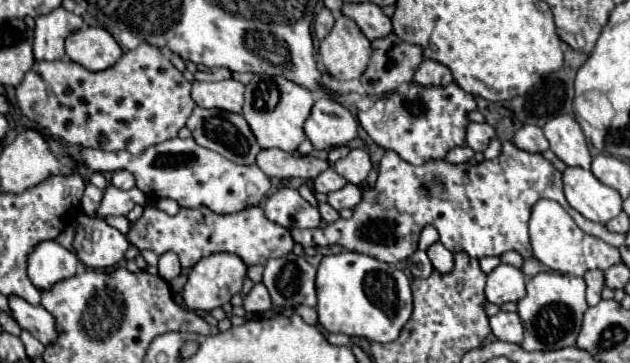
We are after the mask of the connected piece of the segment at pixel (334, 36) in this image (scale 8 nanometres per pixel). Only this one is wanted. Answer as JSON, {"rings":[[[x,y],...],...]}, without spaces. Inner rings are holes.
{"rings":[[[339,16],[333,30],[321,40],[319,56],[333,78],[353,80],[367,68],[371,42],[363,36],[353,20]]]}

